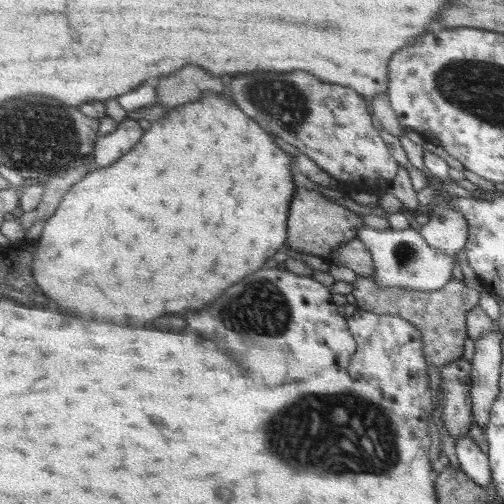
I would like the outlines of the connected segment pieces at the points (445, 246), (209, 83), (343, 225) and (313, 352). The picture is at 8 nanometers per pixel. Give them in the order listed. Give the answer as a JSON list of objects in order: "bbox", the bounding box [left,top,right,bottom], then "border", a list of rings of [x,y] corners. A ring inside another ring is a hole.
[{"bbox":[420,194,468,258],"border":[[[448,194],[433,197],[432,204],[425,209],[429,221],[422,225],[420,234],[432,248],[455,258],[468,240],[468,222],[449,204],[451,198]]]},{"bbox":[155,66,224,109],"border":[[[200,66],[182,68],[182,70],[174,72],[173,75],[159,79],[155,105],[164,105],[174,109],[190,102],[198,102],[206,90],[223,94],[224,86],[220,77],[208,76]]]},{"bbox":[288,188,365,258],"border":[[[297,188],[290,204],[288,247],[327,258],[342,243],[357,237],[357,230],[365,225],[354,211],[350,211],[324,197],[318,191]]]},{"bbox":[184,267,356,386],"border":[[[276,267],[264,268],[246,276],[246,280],[240,280],[238,284],[234,284],[234,288],[228,288],[212,304],[212,308],[186,314],[184,318],[188,326],[198,334],[206,336],[206,340],[218,340],[218,344],[230,344],[230,352],[234,352],[234,356],[242,360],[241,364],[246,364],[250,372],[260,374],[262,382],[270,386],[309,378],[314,372],[319,372],[318,368],[322,366],[338,364],[340,368],[346,368],[356,350],[356,342],[346,328],[346,320],[338,314],[328,288],[322,286],[312,276],[300,276]],[[248,350],[252,350],[254,354],[260,354],[260,358],[240,358]]]}]

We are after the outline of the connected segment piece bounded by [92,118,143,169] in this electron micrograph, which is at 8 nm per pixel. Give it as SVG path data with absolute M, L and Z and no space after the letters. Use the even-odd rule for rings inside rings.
M126 119L118 123L112 133L101 135L93 148L94 168L104 168L114 164L142 138L142 128L138 121Z

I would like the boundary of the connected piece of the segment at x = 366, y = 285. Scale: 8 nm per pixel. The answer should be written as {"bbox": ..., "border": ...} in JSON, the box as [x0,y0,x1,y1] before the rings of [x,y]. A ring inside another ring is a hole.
{"bbox":[353,275,479,367],"border":[[[358,275],[353,282],[354,298],[357,308],[374,312],[378,315],[396,315],[404,320],[412,321],[421,332],[422,342],[426,343],[426,360],[431,365],[444,367],[462,357],[466,334],[466,314],[479,304],[479,292],[466,288],[458,279],[450,279],[442,288],[433,291],[421,291],[400,286],[382,288],[372,276]]]}

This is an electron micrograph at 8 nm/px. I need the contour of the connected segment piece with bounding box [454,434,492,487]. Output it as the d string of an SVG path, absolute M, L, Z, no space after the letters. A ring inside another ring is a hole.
M468 434L460 435L454 445L461 470L478 485L490 485L492 476L487 455L480 450L473 438Z

